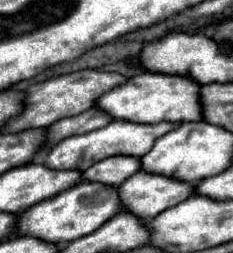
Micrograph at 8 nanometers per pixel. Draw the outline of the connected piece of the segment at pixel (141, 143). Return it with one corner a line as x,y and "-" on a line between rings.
116,119
112,121
112,125
106,125
104,129
96,129
84,135
74,135
74,137
66,137
60,143
56,143
42,159
42,165
46,165
48,169
78,169
84,171
88,169
88,165
94,165
96,161
102,161
104,157
112,157
112,155
132,155
132,157
144,157
152,145
156,143
158,137
162,137
164,133
172,131
174,123
154,123
154,125
142,125
142,123
132,123
132,121
122,121

